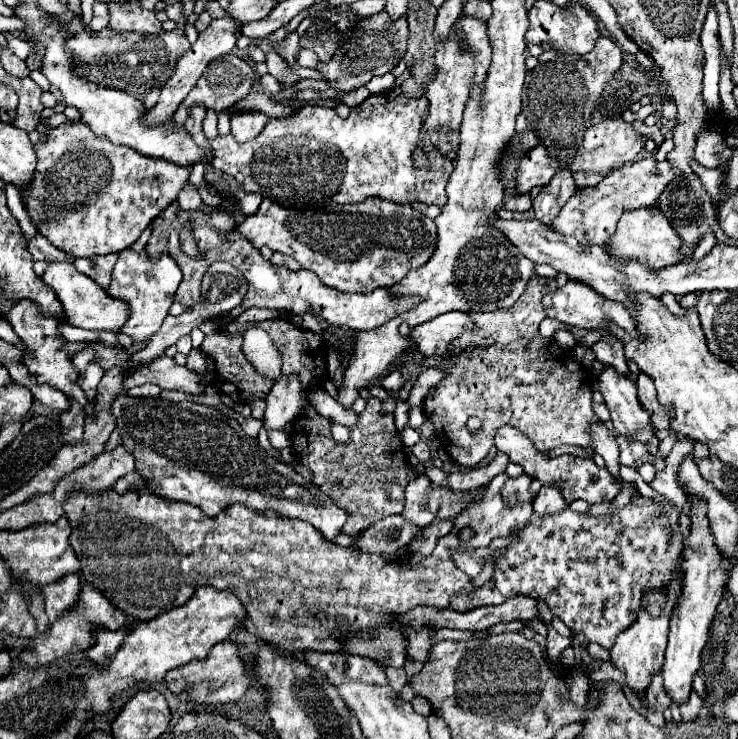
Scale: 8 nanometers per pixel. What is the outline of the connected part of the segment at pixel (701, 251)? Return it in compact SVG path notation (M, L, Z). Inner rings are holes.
M706 236L704 240L700 240L698 246L696 246L696 250L694 250L692 260L694 260L694 262L702 262L702 260L710 254L710 250L712 250L714 244L716 244L716 238L712 238L712 236Z

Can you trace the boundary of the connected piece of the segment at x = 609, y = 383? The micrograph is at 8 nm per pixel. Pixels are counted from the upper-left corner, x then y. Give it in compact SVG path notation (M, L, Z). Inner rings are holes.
M604 366L604 370L598 374L598 390L612 412L616 432L634 434L648 446L650 454L654 454L658 450L658 440L654 436L654 428L650 426L650 414L642 410L636 398L636 384L630 378L618 374L614 368Z

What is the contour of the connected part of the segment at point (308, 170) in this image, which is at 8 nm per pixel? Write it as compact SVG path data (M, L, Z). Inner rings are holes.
M394 92L372 94L360 106L352 108L346 120L338 118L330 106L308 104L298 110L298 116L288 120L268 120L264 130L250 142L238 144L232 134L226 138L212 140L214 160L212 166L230 174L244 192L260 192L264 198L274 200L282 208L324 208L330 204L350 204L362 202L370 196L392 200L396 204L412 204L414 200L442 206L446 202L446 180L450 176L452 160L442 156L422 132L422 124L428 116L428 98L406 98ZM416 146L426 148L430 158L430 170L420 170L412 166L412 152Z

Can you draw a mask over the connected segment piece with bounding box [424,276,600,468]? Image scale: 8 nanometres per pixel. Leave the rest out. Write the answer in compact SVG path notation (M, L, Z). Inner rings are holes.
M534 276L530 288L526 288L512 308L468 312L474 320L474 332L464 332L450 346L450 356L424 358L426 368L436 366L448 372L446 378L430 388L424 412L434 422L436 438L454 462L474 468L488 456L494 446L494 432L504 424L524 432L538 450L548 452L560 444L594 450L590 428L600 418L592 410L588 374L570 350L562 350L554 340L538 334L538 324L546 318L542 296L556 290L556 286L554 278ZM470 416L482 420L478 434L470 434L466 428Z

